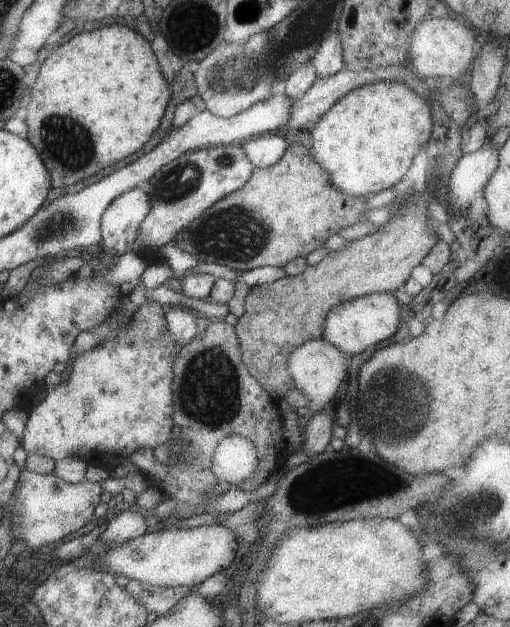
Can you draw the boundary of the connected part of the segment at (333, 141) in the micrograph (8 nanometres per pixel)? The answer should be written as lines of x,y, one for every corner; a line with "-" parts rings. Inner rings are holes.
377,81
343,95
316,120
310,132
310,154
327,173
329,184
350,197
386,191
410,167
417,149
429,140
429,101
393,81

